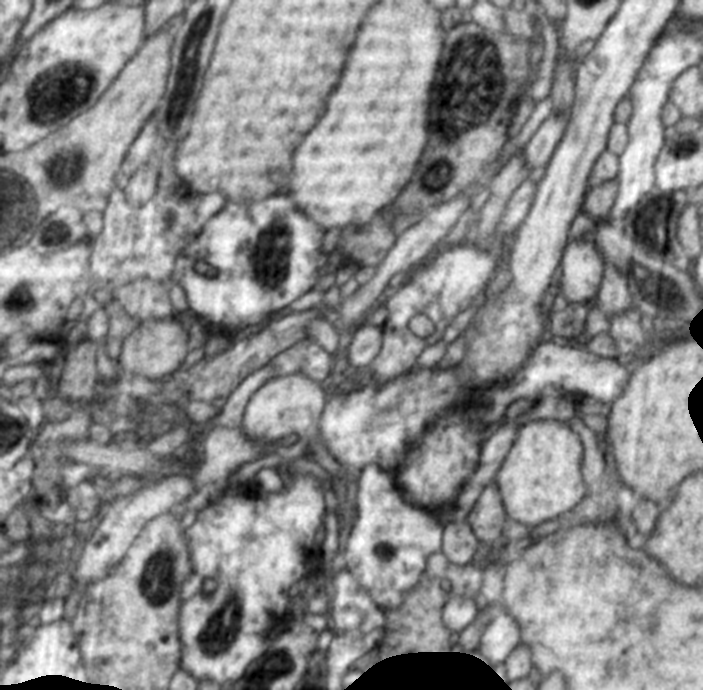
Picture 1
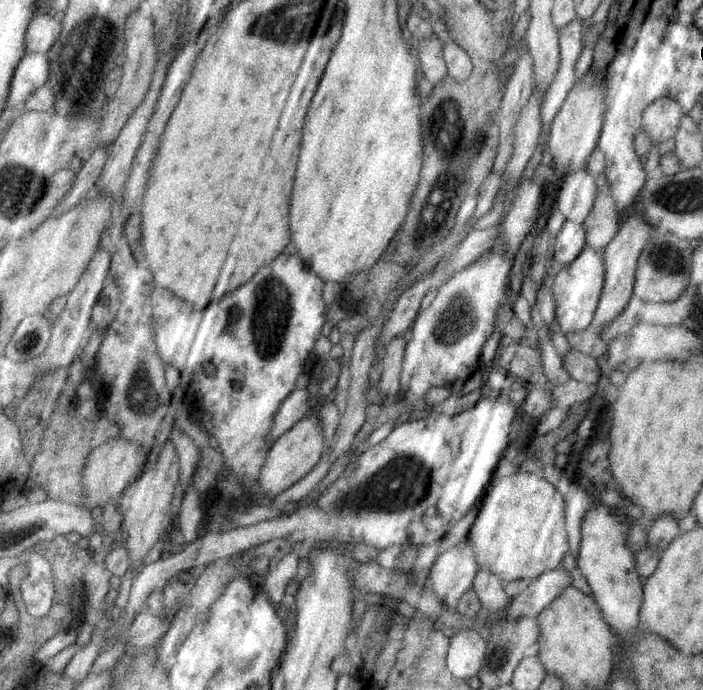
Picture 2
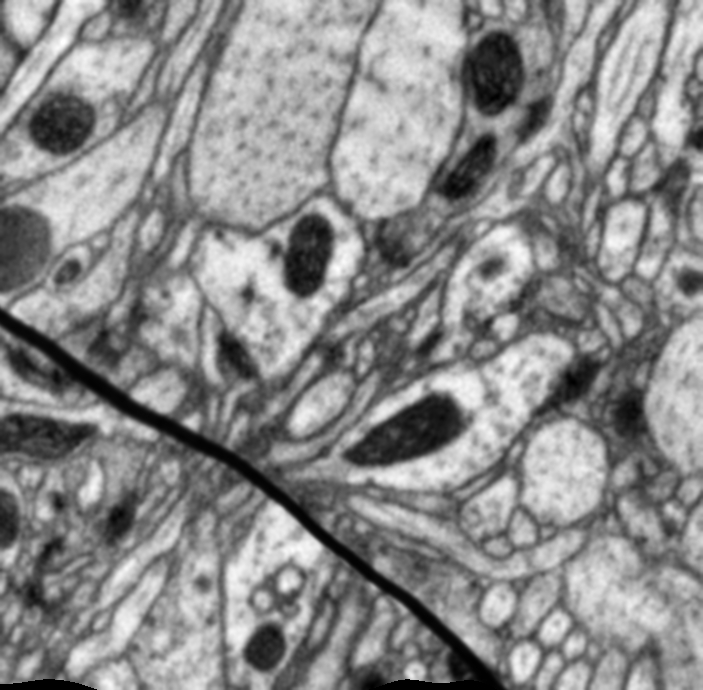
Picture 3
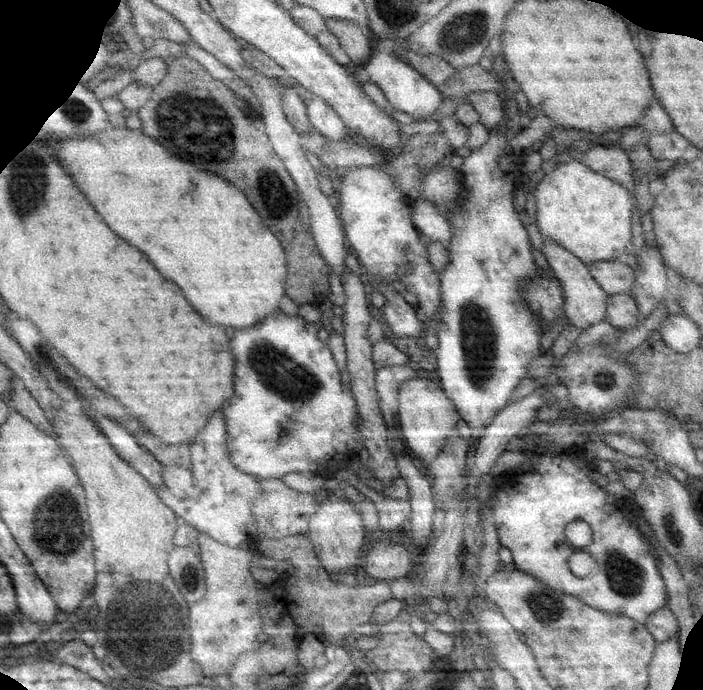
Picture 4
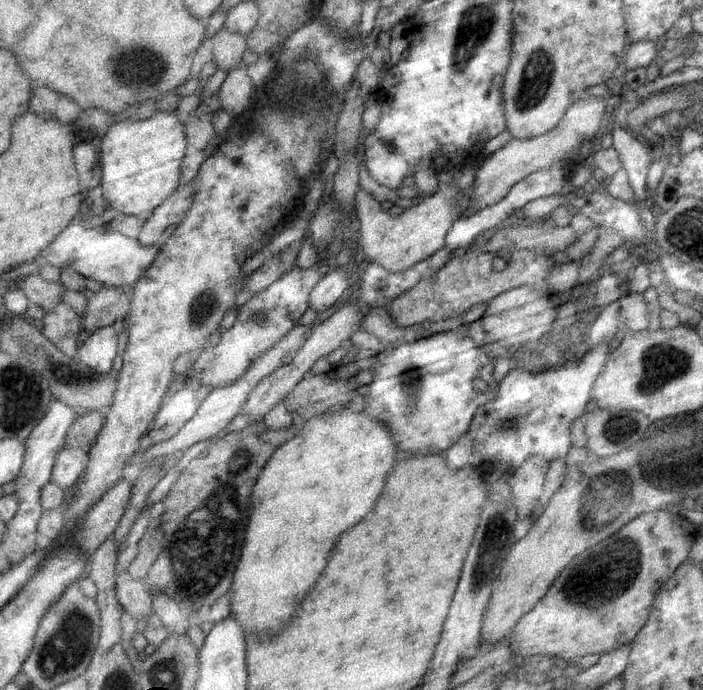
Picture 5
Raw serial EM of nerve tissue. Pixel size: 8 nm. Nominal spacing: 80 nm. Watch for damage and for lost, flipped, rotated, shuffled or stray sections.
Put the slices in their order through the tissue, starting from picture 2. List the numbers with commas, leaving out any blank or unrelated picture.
2, 3, 4, 1, 5

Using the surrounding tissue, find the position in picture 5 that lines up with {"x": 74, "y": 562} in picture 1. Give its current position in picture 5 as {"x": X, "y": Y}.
{"x": 619, "y": 99}

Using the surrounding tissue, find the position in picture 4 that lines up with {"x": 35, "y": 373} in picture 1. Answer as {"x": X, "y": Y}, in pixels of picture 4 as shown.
{"x": 311, "y": 644}

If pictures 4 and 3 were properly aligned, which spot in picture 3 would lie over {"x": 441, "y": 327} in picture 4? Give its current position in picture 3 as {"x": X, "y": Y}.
{"x": 406, "y": 389}

